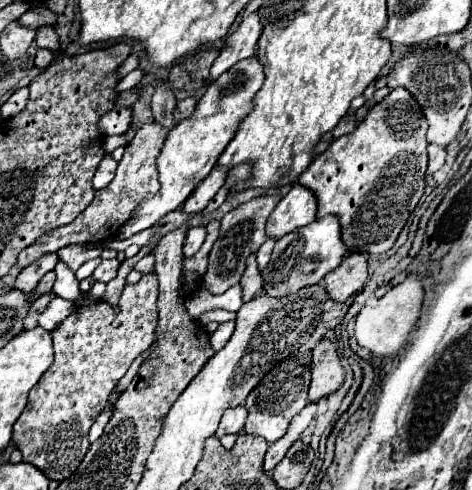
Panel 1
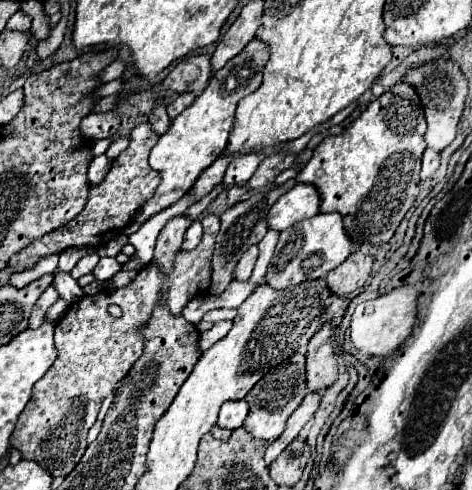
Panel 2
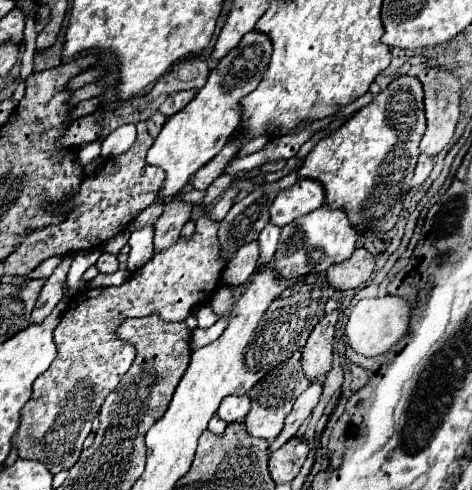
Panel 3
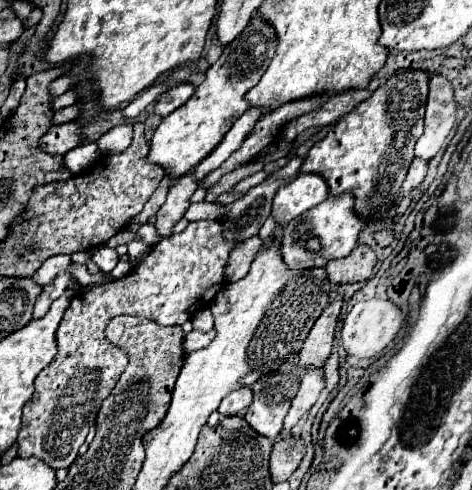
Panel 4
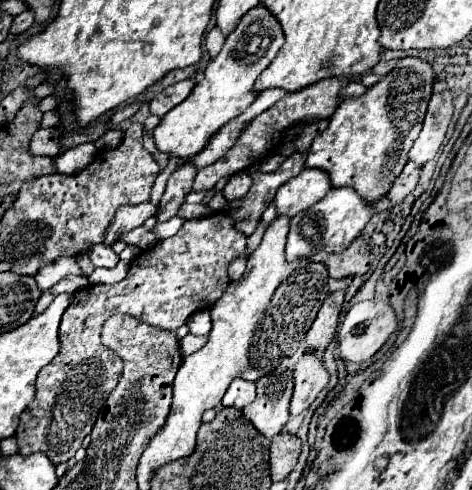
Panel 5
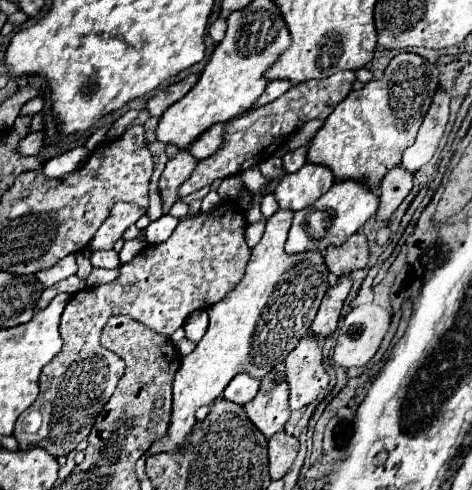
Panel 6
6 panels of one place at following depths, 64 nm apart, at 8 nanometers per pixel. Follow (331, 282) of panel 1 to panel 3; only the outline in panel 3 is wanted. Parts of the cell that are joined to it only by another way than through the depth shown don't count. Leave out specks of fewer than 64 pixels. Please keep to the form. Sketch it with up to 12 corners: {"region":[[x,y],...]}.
{"region":[[358,248],[348,260],[326,270],[336,290],[352,290],[370,280],[374,256]]}

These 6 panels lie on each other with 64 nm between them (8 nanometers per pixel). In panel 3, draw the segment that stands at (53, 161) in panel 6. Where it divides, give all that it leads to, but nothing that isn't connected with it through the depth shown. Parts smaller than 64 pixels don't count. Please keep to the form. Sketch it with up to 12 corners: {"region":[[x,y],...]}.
{"region":[[100,140],[86,144],[76,152],[82,166],[100,158]]}

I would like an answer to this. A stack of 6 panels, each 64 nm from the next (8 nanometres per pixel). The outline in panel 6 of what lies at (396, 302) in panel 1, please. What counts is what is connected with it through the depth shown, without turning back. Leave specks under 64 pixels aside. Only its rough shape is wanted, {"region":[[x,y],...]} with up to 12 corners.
{"region":[[370,302],[340,322],[332,360],[364,366],[376,354],[392,316]]}

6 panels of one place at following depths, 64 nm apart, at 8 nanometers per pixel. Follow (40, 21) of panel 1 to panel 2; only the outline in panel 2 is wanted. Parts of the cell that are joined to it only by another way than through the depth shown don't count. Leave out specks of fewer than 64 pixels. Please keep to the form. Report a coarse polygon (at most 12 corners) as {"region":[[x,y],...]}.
{"region":[[18,10],[6,24],[6,28],[28,32],[32,18]]}

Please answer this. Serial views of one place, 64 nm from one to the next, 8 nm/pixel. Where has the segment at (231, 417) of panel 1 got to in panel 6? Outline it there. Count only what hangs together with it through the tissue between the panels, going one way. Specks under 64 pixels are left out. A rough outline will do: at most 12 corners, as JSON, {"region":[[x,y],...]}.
{"region":[[238,374],[222,398],[244,406],[258,394],[260,380]]}

